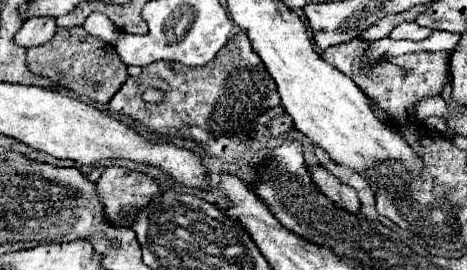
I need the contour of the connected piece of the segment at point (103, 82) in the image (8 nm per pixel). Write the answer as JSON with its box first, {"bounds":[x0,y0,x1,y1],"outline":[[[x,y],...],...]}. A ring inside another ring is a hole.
{"bounds":[27,26,129,104],"outline":[[[81,26],[69,28],[69,30],[59,28],[53,40],[49,40],[43,46],[31,48],[27,52],[27,66],[31,68],[31,72],[37,72],[41,76],[55,80],[59,88],[71,90],[97,104],[107,104],[129,76],[127,66],[119,60],[113,46],[91,36]]]}

